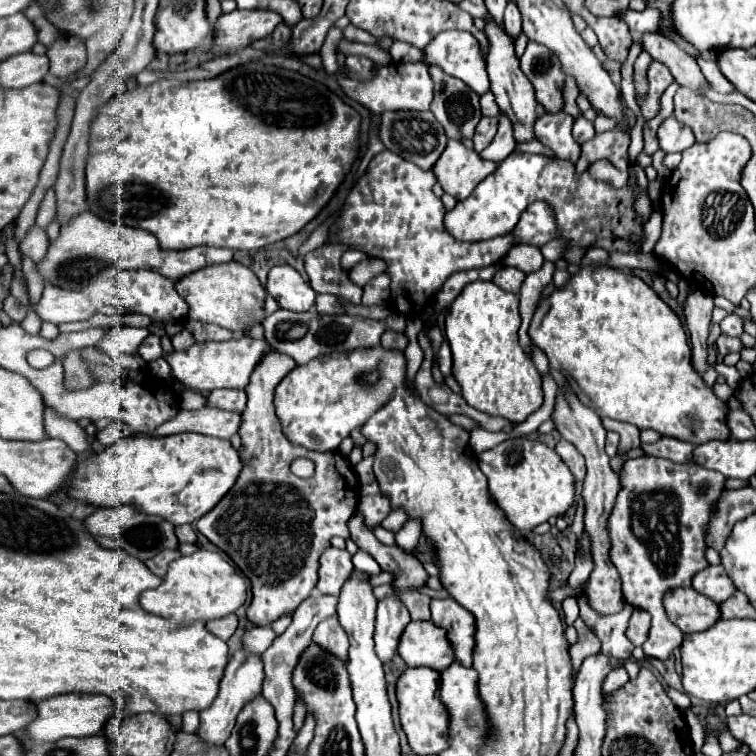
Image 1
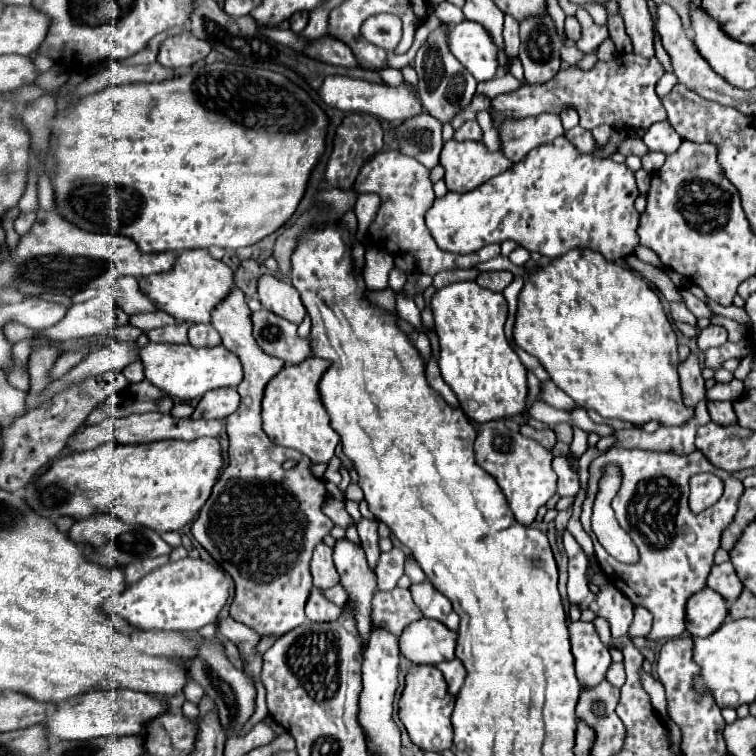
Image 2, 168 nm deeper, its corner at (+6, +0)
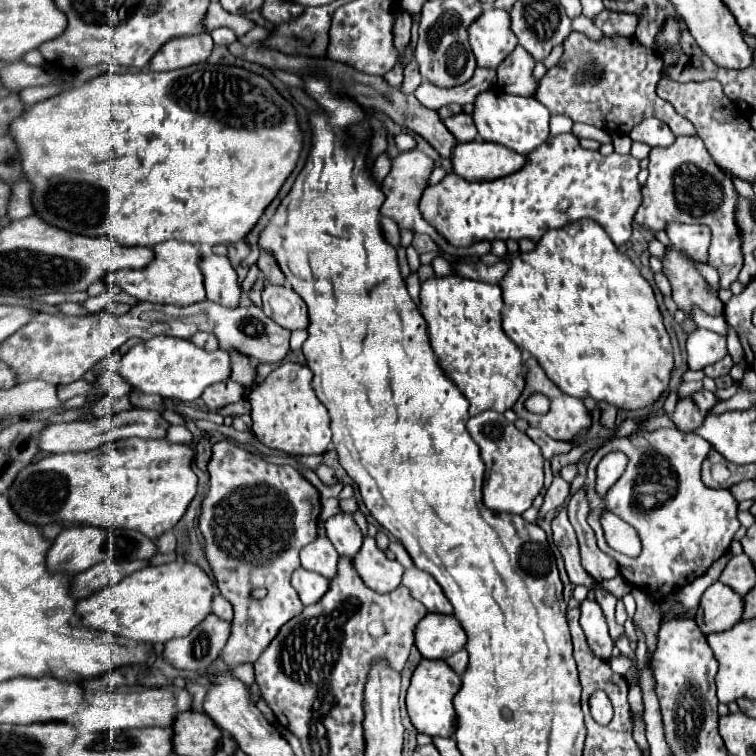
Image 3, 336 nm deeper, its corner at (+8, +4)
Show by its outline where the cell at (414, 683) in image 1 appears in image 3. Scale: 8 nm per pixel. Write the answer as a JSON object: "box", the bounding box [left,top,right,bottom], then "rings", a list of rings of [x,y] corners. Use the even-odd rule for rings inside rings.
{"box":[406,659,462,737],"rings":[[[422,659],[412,675],[412,683],[406,695],[406,707],[408,707],[412,725],[420,733],[426,733],[430,737],[452,737],[456,731],[456,711],[454,711],[452,699],[460,687],[462,687],[460,677],[454,673],[454,669],[446,661]]]}

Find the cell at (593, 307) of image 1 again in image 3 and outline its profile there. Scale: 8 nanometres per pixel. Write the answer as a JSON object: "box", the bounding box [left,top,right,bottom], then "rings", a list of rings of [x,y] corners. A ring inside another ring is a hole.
{"box":[500,221,674,409],"rings":[[[572,221],[568,223],[568,227],[564,229],[550,229],[548,235],[544,235],[536,247],[528,253],[520,253],[518,257],[512,257],[510,261],[510,269],[504,275],[504,281],[500,281],[500,289],[502,289],[502,299],[504,299],[504,307],[502,307],[502,329],[504,333],[524,351],[528,351],[532,357],[538,359],[538,363],[542,365],[542,369],[546,371],[548,379],[566,395],[572,397],[592,397],[596,401],[606,401],[614,407],[622,407],[622,409],[640,409],[646,405],[652,405],[660,393],[668,387],[670,381],[670,371],[674,367],[672,361],[672,345],[670,345],[670,337],[664,329],[662,323],[662,315],[658,311],[656,299],[654,299],[654,291],[650,287],[650,283],[640,275],[638,267],[630,261],[630,257],[626,257],[624,253],[618,251],[618,247],[612,243],[612,239],[608,237],[608,233],[604,233],[604,229],[600,225],[596,225],[596,221]]]}

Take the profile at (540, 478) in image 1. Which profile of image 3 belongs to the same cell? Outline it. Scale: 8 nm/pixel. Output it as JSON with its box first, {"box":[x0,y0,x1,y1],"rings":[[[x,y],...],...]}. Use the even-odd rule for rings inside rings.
{"box":[468,411,544,513],"rings":[[[484,411],[468,421],[468,433],[480,447],[480,455],[486,463],[486,475],[482,485],[482,501],[492,511],[504,513],[524,513],[534,497],[544,487],[544,457],[540,447],[522,431],[514,427],[514,423],[506,421],[504,415],[494,411]]]}

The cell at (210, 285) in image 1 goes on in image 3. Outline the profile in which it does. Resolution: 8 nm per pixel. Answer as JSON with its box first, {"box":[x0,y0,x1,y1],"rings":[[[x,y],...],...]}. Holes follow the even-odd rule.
{"box":[110,241,204,305],"rings":[[[164,241],[152,247],[154,259],[148,267],[142,269],[122,269],[110,275],[110,283],[122,289],[124,293],[136,297],[138,301],[150,301],[160,305],[192,305],[204,299],[204,279],[198,267],[200,251],[196,245],[188,245],[182,241]]]}

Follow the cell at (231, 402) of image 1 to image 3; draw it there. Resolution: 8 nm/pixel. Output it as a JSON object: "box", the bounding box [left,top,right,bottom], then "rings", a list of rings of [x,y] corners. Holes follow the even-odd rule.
{"box":[202,379,248,409],"rings":[[[232,379],[210,385],[202,393],[202,401],[208,405],[208,409],[220,409],[220,407],[224,407],[228,403],[236,403],[236,401],[240,401],[244,397],[248,397],[246,387],[242,387],[240,383],[236,383]]]}

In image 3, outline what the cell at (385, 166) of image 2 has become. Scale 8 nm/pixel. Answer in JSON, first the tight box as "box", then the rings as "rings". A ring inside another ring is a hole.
{"box":[382,149,490,255],"rings":[[[412,149],[412,151],[404,151],[404,153],[400,153],[396,159],[392,159],[392,169],[390,169],[390,173],[386,175],[386,179],[382,181],[382,191],[384,191],[384,195],[386,195],[386,201],[384,201],[384,205],[382,205],[382,215],[384,217],[390,217],[390,219],[394,219],[398,225],[400,225],[400,229],[406,229],[406,227],[410,227],[410,229],[414,229],[416,233],[426,233],[426,235],[430,235],[440,247],[442,247],[442,251],[444,253],[448,253],[448,255],[484,255],[484,253],[490,253],[490,241],[478,241],[476,245],[470,245],[470,247],[464,247],[464,249],[456,249],[454,245],[448,245],[448,241],[444,241],[444,237],[440,237],[440,233],[436,233],[436,229],[432,229],[432,225],[428,225],[428,221],[424,221],[424,217],[422,217],[422,213],[420,213],[420,209],[418,209],[418,201],[420,201],[420,197],[422,197],[422,191],[424,191],[424,187],[426,187],[426,179],[428,179],[428,175],[430,175],[430,171],[432,171],[432,167],[434,167],[434,161],[430,159],[430,157],[426,157],[422,151],[418,151],[418,149]]]}

